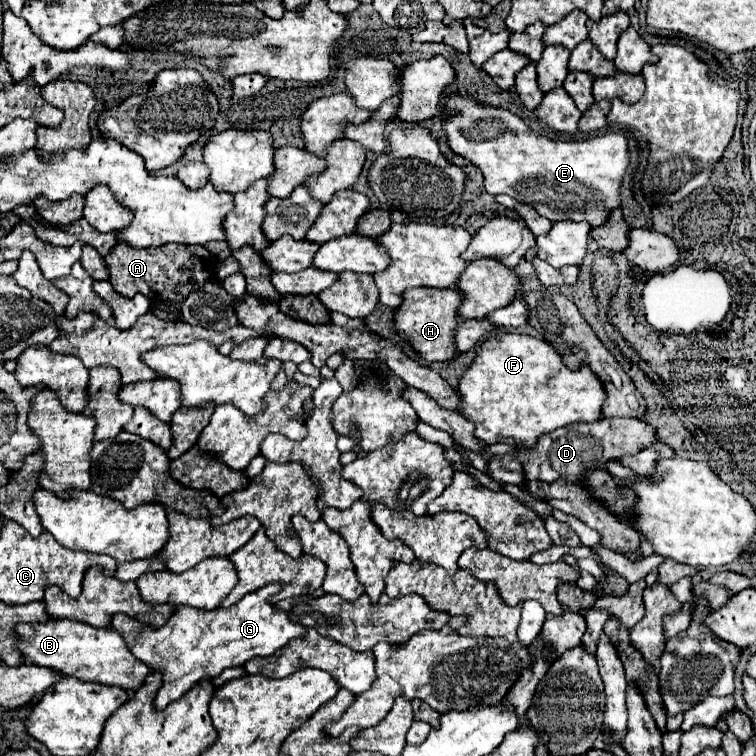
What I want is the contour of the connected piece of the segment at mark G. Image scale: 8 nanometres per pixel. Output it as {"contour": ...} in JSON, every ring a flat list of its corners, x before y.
{"contour":[[268,584,246,594,228,608,218,606,216,610,202,610,178,606,170,620,160,628,142,624,126,614,116,614,112,616,112,628,122,634,126,646,138,660,146,662,152,670,162,670,164,682,154,704,156,708,166,708,166,704,182,698,198,680,216,678,224,668,242,666,254,656,272,656,292,638,306,634,306,628,300,622,294,622,290,612,278,610,268,602,268,598,282,588,282,584]]}

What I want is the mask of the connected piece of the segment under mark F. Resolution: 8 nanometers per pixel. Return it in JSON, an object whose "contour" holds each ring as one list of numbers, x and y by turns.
{"contour":[[496,332,478,348,474,364,460,378,458,392,462,396,460,414,474,422,474,436,478,440,486,444,502,442,524,448,534,448,540,436,550,434,556,428,574,422,598,422,602,418,602,404,606,400,604,384,600,384,598,376,588,368,588,364,582,364,578,370,570,370,552,342,528,334,510,332]]}

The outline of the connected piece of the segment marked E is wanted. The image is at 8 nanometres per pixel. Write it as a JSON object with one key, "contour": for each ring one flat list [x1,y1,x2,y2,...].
{"contour":[[450,94,444,100,446,108,452,112,452,130,446,130,450,148,472,160,482,174,484,174,484,186,488,194,508,194,520,202,526,202,538,210,540,216,560,222,560,220,572,220,582,222,586,220,590,226,602,226,608,222,610,212,614,208,622,206,620,200,620,188,624,182,624,174,630,166,630,148,628,138,622,134,604,134,594,136,588,140,570,140,570,142,556,142,542,134,536,134,528,124,524,124,522,118,508,110,480,106,474,100,460,98,458,94]]}

